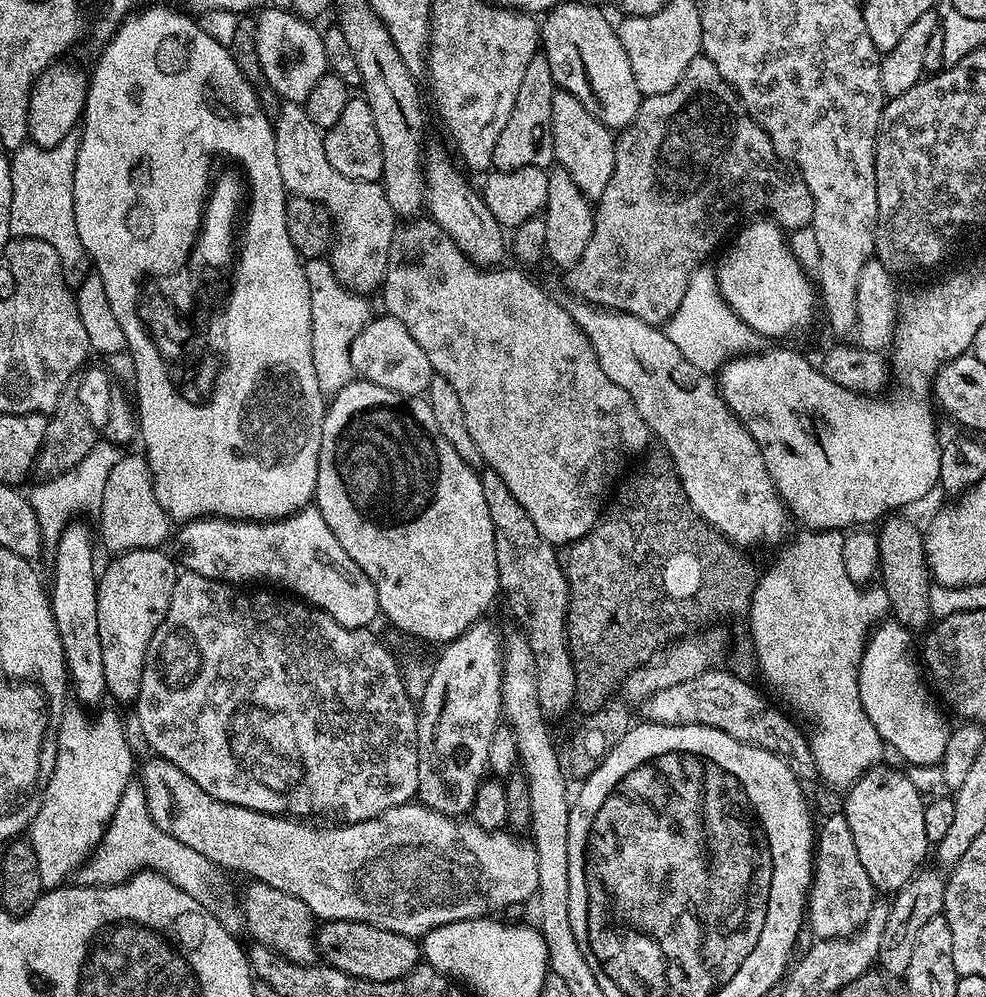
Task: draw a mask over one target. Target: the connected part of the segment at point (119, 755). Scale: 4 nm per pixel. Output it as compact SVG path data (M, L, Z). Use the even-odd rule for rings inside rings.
M69 707L64 713L58 730L58 750L56 761L50 765L46 783L42 791L44 797L38 806L38 814L34 814L30 827L27 829L27 839L34 846L34 854L42 858L42 875L45 889L59 888L64 880L73 875L76 869L92 855L98 842L108 829L110 818L114 818L114 810L118 810L118 802L133 779L134 753L128 744L124 733L124 720L112 712L104 712L97 720L88 720L88 716L78 709Z

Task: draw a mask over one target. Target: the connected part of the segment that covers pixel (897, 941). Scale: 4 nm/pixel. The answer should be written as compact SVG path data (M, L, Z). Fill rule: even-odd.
M929 866L921 867L913 874L910 882L895 893L892 910L884 920L883 944L881 945L878 964L889 977L903 977L910 966L910 954L914 954L914 946L922 926L930 922L930 918L941 915L944 911L945 873L935 872Z

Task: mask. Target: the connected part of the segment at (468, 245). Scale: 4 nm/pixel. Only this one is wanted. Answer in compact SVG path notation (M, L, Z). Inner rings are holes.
M429 147L422 160L424 169L424 199L426 212L435 220L450 238L466 254L469 260L477 266L496 266L496 263L506 256L506 232L496 221L494 214L484 205L484 197L468 185L465 173L452 165L452 160L440 148Z

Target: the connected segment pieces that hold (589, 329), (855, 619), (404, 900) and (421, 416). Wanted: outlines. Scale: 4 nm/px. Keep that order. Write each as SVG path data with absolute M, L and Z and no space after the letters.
M576 302L576 305L571 305L570 311L572 320L582 330L582 334L586 334L598 358L598 366L602 366L602 374L631 394L649 433L653 437L660 436L659 443L674 462L686 498L701 519L737 549L749 550L755 544L779 545L785 539L784 531L788 528L790 513L776 491L776 484L770 478L770 470L766 470L766 462L756 443L750 439L744 423L730 410L730 406L726 406L717 381L709 373L686 362L686 358L682 358L682 350L670 342L663 327L647 324L625 312L613 312L587 302Z
M800 531L804 532L783 545L784 553L773 562L772 569L759 577L748 616L750 633L756 643L759 675L765 676L793 704L797 713L812 708L812 704L856 704L860 697L858 674L864 645L868 642L870 630L875 629L890 612L883 586L864 587L850 578L844 561L843 531Z
M151 758L144 765L139 765L138 782L144 788L146 794L146 806L150 810L150 816L158 825L166 825L168 833L178 842L186 842L190 850L198 850L198 854L206 854L210 862L214 862L219 868L232 872L245 872L246 875L252 876L253 881L261 884L269 884L274 890L282 890L286 894L294 894L302 902L306 902L308 909L312 911L313 916L321 921L330 920L357 920L373 924L379 928L390 930L394 934L402 934L413 938L423 938L430 930L438 926L446 926L450 922L459 920L478 920L487 917L489 914L496 914L499 908L508 908L511 904L520 904L523 900L531 901L536 895L538 886L538 854L536 849L527 839L516 841L511 831L501 830L498 832L487 832L482 830L482 826L472 823L471 819L456 819L441 812L430 810L425 804L419 802L409 802L402 806L394 806L386 810L381 816L375 816L369 820L358 820L349 823L348 828L315 828L315 823L305 822L300 818L289 818L286 816L271 816L268 812L255 812L246 806L234 806L206 794L202 786L194 782L178 766L174 766L169 760Z
M359 378L353 379L337 396L331 397L322 422L322 446L318 450L318 482L314 506L322 514L326 526L330 526L334 538L338 538L342 550L346 550L346 554L350 554L350 558L354 558L356 565L364 571L366 578L370 578L378 594L378 606L383 619L388 619L398 631L405 632L408 636L429 640L437 646L443 646L449 640L457 640L483 617L480 615L491 606L492 599L500 592L498 558L494 554L494 522L490 522L490 506L486 506L486 498L482 495L482 482L477 469L462 462L462 458L458 458L458 450L454 450L454 446L442 438L442 430L438 430L438 422L434 422L434 414L430 414L427 399L403 396Z

